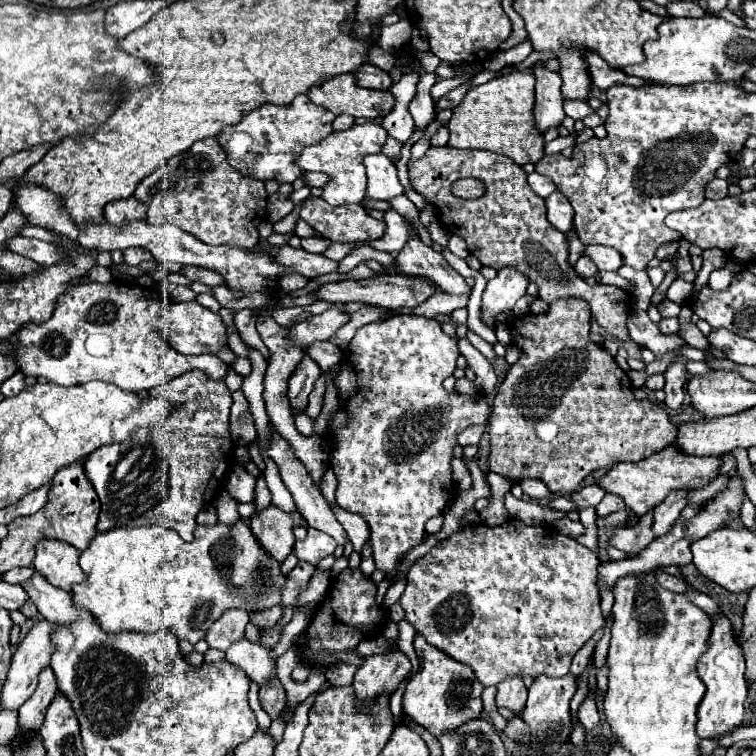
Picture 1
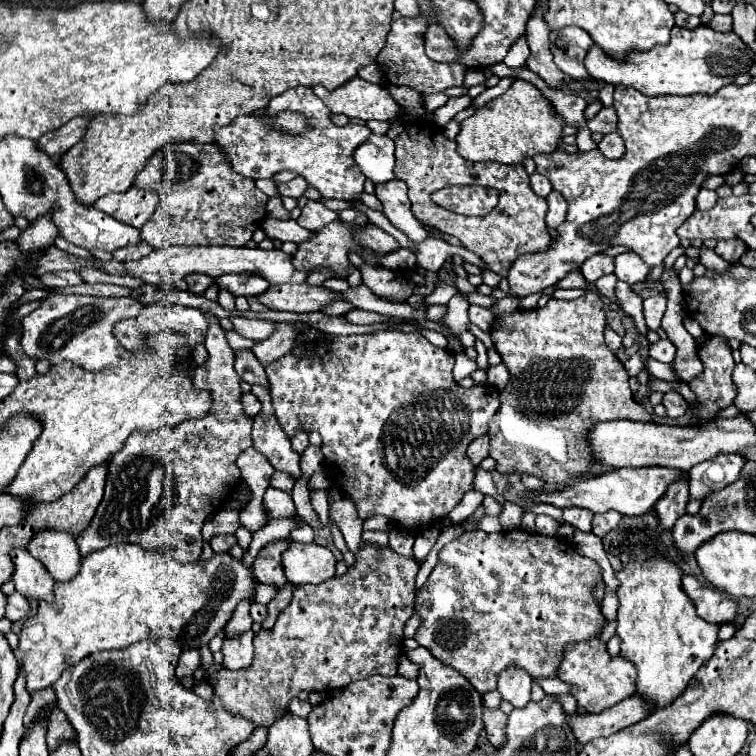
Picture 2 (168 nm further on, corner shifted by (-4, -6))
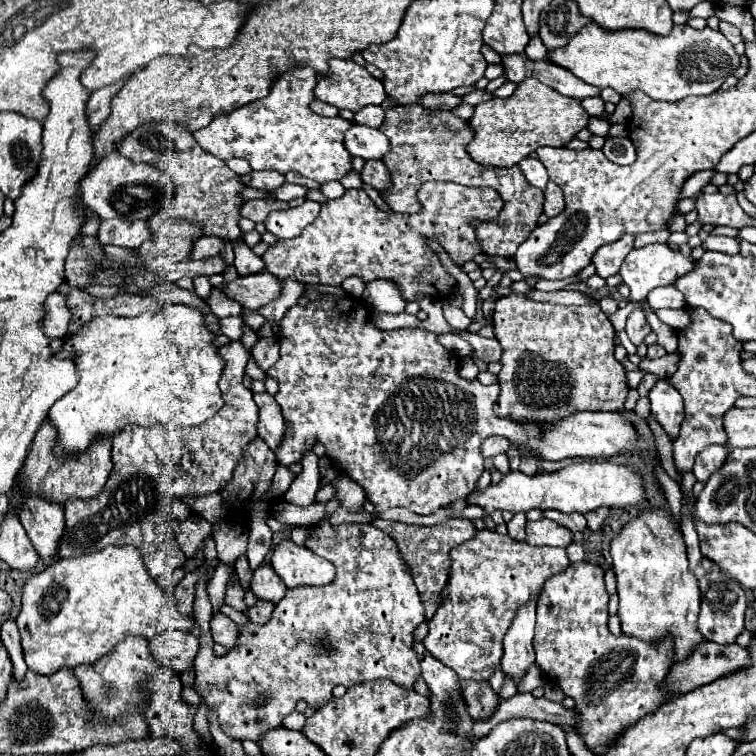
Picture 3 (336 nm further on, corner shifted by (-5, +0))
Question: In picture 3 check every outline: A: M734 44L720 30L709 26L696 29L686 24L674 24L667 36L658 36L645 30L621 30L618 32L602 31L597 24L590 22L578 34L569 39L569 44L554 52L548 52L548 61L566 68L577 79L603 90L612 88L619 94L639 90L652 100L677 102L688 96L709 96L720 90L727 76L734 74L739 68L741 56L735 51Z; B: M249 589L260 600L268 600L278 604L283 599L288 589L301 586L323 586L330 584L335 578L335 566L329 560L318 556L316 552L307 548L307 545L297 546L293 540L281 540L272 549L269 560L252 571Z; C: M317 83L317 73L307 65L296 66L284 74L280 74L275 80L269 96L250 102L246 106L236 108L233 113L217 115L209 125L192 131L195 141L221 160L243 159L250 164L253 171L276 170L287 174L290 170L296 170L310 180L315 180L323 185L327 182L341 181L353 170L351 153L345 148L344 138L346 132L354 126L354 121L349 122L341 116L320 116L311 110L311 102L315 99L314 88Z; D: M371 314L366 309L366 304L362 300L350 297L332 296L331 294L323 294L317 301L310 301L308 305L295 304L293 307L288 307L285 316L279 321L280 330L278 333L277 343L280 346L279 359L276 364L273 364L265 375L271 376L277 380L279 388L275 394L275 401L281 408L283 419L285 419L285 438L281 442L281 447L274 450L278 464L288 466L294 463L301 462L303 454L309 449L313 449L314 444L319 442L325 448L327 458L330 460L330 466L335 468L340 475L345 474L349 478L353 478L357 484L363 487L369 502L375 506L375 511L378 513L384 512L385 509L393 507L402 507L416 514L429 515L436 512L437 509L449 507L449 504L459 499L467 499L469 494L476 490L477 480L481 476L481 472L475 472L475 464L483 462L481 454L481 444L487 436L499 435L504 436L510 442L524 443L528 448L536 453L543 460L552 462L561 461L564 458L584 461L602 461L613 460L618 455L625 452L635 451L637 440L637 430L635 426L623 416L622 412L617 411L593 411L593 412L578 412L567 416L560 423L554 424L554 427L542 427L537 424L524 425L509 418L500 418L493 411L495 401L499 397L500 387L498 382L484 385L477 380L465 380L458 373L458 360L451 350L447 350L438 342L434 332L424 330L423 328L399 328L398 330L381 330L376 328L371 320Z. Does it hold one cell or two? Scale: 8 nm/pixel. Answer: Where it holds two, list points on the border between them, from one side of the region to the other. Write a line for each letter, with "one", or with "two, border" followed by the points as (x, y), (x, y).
A: one
B: two, border (269, 560), (272, 569), (288, 588)
C: one
D: one

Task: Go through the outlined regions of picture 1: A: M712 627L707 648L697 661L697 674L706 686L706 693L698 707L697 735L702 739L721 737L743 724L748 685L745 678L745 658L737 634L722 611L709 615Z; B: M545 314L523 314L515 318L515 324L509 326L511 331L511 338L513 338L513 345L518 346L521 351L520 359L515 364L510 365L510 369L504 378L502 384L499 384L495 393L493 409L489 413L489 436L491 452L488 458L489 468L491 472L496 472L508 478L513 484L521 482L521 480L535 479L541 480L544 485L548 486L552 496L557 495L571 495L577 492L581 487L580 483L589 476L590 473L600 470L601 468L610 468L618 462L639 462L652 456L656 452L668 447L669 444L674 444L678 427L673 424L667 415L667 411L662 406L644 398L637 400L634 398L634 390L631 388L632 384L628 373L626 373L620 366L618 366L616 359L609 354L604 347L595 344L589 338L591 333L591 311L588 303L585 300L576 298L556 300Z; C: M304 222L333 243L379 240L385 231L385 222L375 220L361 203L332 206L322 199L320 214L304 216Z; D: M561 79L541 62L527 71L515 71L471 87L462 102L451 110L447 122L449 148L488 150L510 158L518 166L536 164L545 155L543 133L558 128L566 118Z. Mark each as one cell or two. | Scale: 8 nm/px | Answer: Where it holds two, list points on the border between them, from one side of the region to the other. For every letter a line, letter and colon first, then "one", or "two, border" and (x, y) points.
A: one
B: one
C: one
D: two, border (531, 69), (530, 71), (534, 76), (533, 127), (542, 133)

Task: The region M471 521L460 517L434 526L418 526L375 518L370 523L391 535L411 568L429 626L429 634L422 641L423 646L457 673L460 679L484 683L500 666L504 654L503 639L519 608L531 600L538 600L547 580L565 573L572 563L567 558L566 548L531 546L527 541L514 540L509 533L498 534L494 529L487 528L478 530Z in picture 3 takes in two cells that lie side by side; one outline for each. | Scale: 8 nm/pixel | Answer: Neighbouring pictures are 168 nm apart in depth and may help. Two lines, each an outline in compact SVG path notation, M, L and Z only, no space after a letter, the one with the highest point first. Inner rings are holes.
M464 517L451 518L442 522L442 524L435 524L434 526L409 525L403 522L384 520L383 518L375 518L370 522L372 526L379 528L385 534L391 535L391 538L397 542L397 547L399 547L401 554L411 568L417 591L424 606L426 621L429 621L437 610L441 591L447 585L451 548L471 540L475 534L476 528L471 521Z
M476 529L471 540L451 548L450 568L447 585L441 591L437 610L427 626L429 634L422 641L423 646L437 660L445 663L460 679L477 683L489 681L495 674L504 654L503 639L519 608L531 600L538 600L545 583L556 574L565 573L572 564L567 558L566 548L556 546L531 546L527 541L514 540L507 534L498 534L494 529Z

